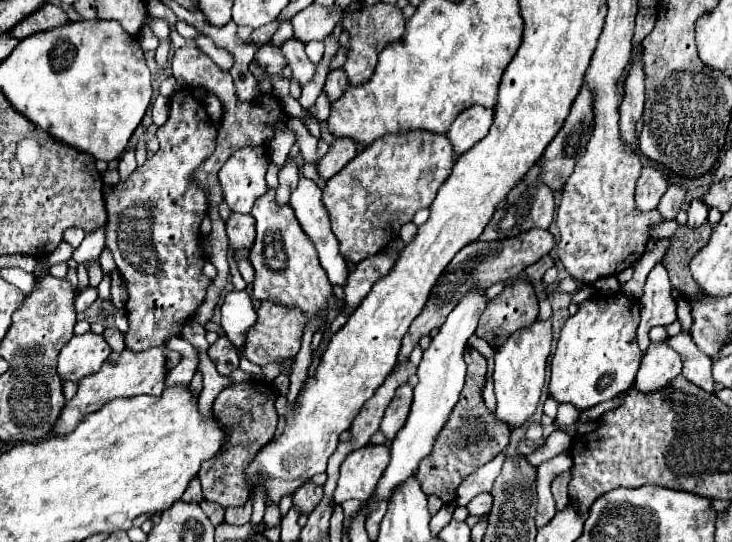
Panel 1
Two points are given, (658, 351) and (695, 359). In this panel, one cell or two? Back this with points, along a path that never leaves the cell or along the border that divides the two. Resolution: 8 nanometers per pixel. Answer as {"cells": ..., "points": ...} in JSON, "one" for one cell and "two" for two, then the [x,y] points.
{"cells":"two","points":[[669,338],[669,344],[680,354],[681,360],[683,361],[683,369],[681,374]]}

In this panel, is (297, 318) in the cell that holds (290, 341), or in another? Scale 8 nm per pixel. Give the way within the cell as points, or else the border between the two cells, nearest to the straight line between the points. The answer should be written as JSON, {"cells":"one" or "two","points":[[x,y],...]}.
{"cells":"one","points":[[293,330]]}

